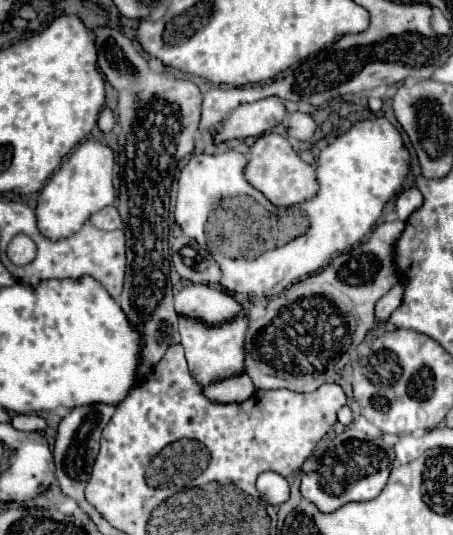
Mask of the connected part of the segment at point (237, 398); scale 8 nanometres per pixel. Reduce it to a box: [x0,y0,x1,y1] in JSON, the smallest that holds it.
[204,373,254,403]

